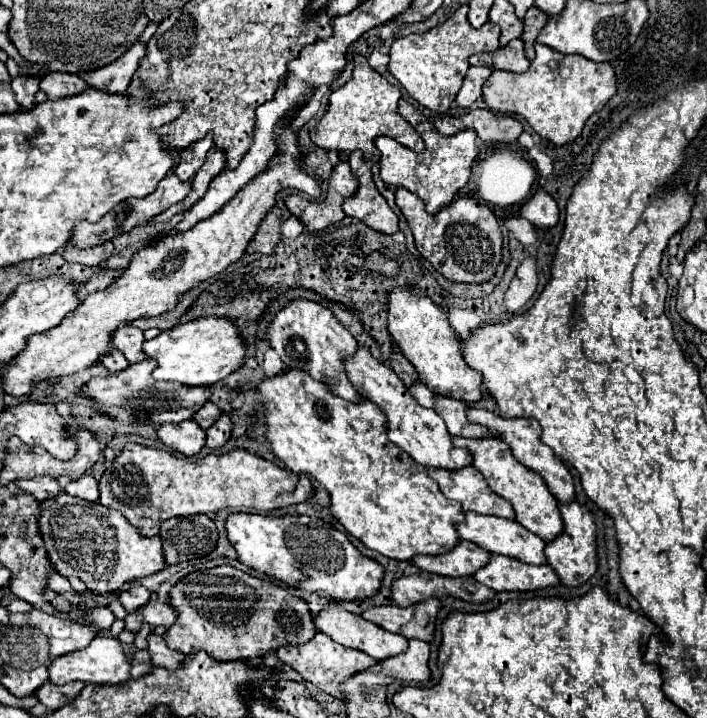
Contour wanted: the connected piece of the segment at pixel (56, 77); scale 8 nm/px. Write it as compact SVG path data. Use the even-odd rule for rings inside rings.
M48 72L40 78L40 88L46 92L48 98L64 98L74 96L84 90L86 82L76 74L66 72Z

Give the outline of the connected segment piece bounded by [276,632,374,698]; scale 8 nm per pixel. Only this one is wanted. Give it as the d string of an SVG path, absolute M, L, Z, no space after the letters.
M316 632L316 636L304 644L280 646L276 650L276 656L284 664L292 666L306 682L312 682L314 686L318 686L320 690L324 690L336 698L342 698L342 692L338 690L338 684L342 680L346 680L350 674L356 674L358 670L372 666L372 662L374 662L374 658L370 658L368 654L362 654L360 650L354 650L354 648L344 648L338 642L334 642L328 634L322 634L322 632Z

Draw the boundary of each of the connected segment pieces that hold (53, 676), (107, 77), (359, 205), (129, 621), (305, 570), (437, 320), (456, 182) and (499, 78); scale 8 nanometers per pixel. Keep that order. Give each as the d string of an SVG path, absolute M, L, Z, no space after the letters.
M98 636L84 650L76 650L76 652L54 658L52 664L48 666L48 674L52 684L68 684L74 680L92 682L92 684L122 684L130 680L130 662L124 656L122 644L116 638Z
M136 42L122 58L112 62L110 66L102 66L92 72L80 72L80 76L94 88L106 92L126 92L134 72L140 66L140 60L146 56L146 44Z
M354 150L348 158L348 164L358 180L358 190L352 196L348 196L342 204L346 216L358 218L370 228L382 230L384 234L394 234L398 230L398 216L392 212L392 208L376 190L372 172L364 162L362 152Z
M150 598L150 602L134 612L130 612L126 616L126 628L136 632L140 628L142 622L148 622L152 626L172 626L176 620L176 614L174 614L174 608L170 604L162 604L162 602L156 602L154 598Z
M232 512L226 518L226 532L228 540L238 552L238 560L262 574L274 576L280 582L286 582L292 588L302 588L306 592L324 592L334 600L358 600L374 596L380 588L384 568L366 558L336 526L308 518L308 516L262 516L262 514L246 514L246 512Z
M406 286L392 288L386 292L388 298L388 332L402 350L402 354L412 362L420 380L442 396L462 400L466 404L478 402L482 398L482 378L480 372L472 370L462 354L462 340L458 332L448 322L448 314L432 302L432 298L414 298L412 290Z
M404 98L398 102L398 114L404 120L408 120L412 124L412 128L422 136L426 150L422 154L416 154L392 138L378 136L374 140L374 144L382 154L380 178L386 184L408 188L410 192L414 192L416 196L420 196L424 200L428 214L436 214L444 206L448 206L456 198L458 190L468 182L472 164L478 158L478 136L474 134L474 130L462 130L452 136L438 134L438 130L434 130L434 126L428 122L428 118L416 106L406 102Z
M536 44L536 58L532 60L530 68L526 72L502 72L494 70L492 76L484 82L482 86L482 98L488 104L490 110L502 112L502 114L518 114L526 118L536 134L540 138L550 140L558 146L572 142L574 138L580 136L584 122L598 110L604 108L604 104L616 94L616 80L614 80L614 70L608 62L596 64L588 58L582 58L580 54L562 54L554 48L548 48L544 44Z

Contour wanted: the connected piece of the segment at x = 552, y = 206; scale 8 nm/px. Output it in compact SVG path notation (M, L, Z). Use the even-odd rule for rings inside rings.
M540 188L526 204L522 204L520 216L534 224L538 230L554 228L558 222L558 206L552 196L544 188Z

